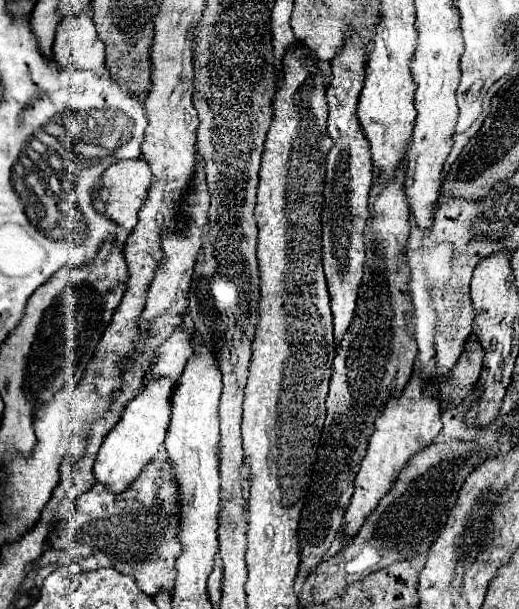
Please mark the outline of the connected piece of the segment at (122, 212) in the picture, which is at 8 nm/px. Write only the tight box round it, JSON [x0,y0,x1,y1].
[93,157,151,229]

